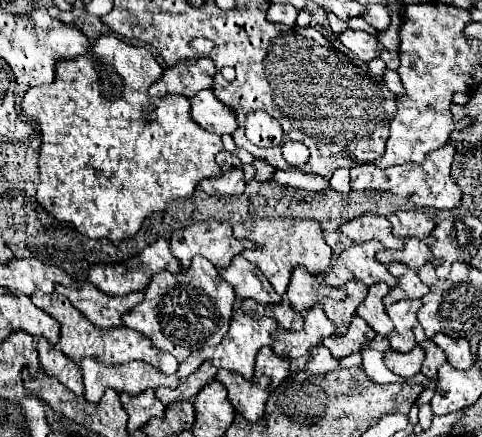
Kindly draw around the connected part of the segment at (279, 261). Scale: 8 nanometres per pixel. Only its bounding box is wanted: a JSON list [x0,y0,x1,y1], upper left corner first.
[232,217,330,295]

